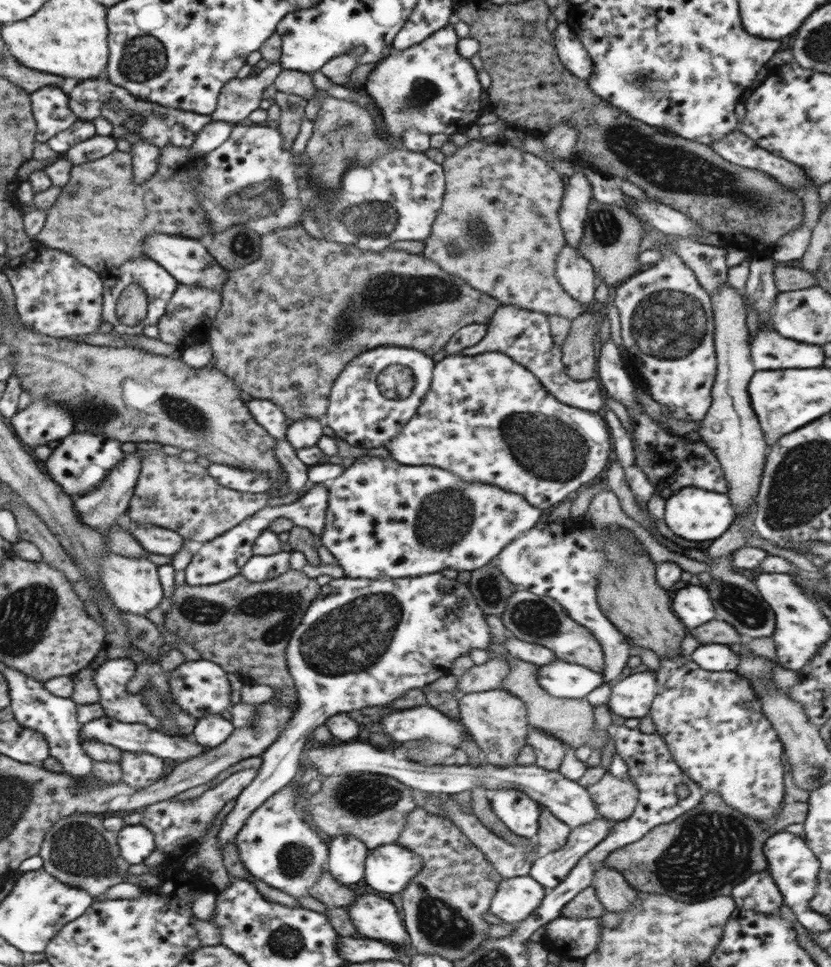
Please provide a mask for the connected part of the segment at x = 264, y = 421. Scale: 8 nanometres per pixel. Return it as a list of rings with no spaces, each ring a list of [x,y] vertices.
[[[252,399],[249,401],[249,408],[253,418],[261,423],[270,436],[275,440],[281,440],[286,436],[286,415],[280,406],[275,405],[271,400]]]

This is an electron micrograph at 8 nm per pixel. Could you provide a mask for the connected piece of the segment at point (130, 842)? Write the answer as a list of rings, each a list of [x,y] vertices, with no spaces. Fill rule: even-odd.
[[[140,824],[124,825],[116,835],[120,855],[130,864],[144,863],[144,860],[157,848],[156,835],[149,827]]]

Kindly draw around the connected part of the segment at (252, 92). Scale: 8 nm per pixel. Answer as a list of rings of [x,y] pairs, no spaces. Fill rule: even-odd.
[[[280,62],[269,63],[257,77],[232,78],[218,94],[216,110],[212,112],[212,120],[245,124],[250,113],[260,109],[262,92],[282,70]]]

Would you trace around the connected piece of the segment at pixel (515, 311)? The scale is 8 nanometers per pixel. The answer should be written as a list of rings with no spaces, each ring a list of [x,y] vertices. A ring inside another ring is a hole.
[[[501,305],[487,325],[486,336],[478,344],[461,350],[460,355],[471,357],[487,352],[504,353],[534,374],[558,402],[596,413],[605,406],[600,393],[600,384],[596,379],[577,381],[566,374],[561,361],[562,347],[552,338],[547,314],[523,310],[518,306]]]

